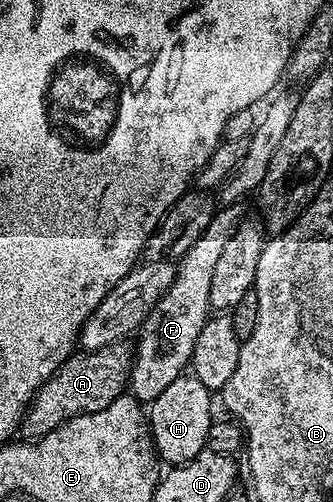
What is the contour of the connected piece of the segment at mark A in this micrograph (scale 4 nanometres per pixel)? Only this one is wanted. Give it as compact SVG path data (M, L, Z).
M122 342L103 346L98 352L82 351L70 356L54 376L46 379L34 396L33 403L21 422L20 435L25 435L22 437L26 441L40 440L71 418L111 406L115 398L123 395L123 389L129 383L129 372L133 368L134 349L127 345L128 343Z

